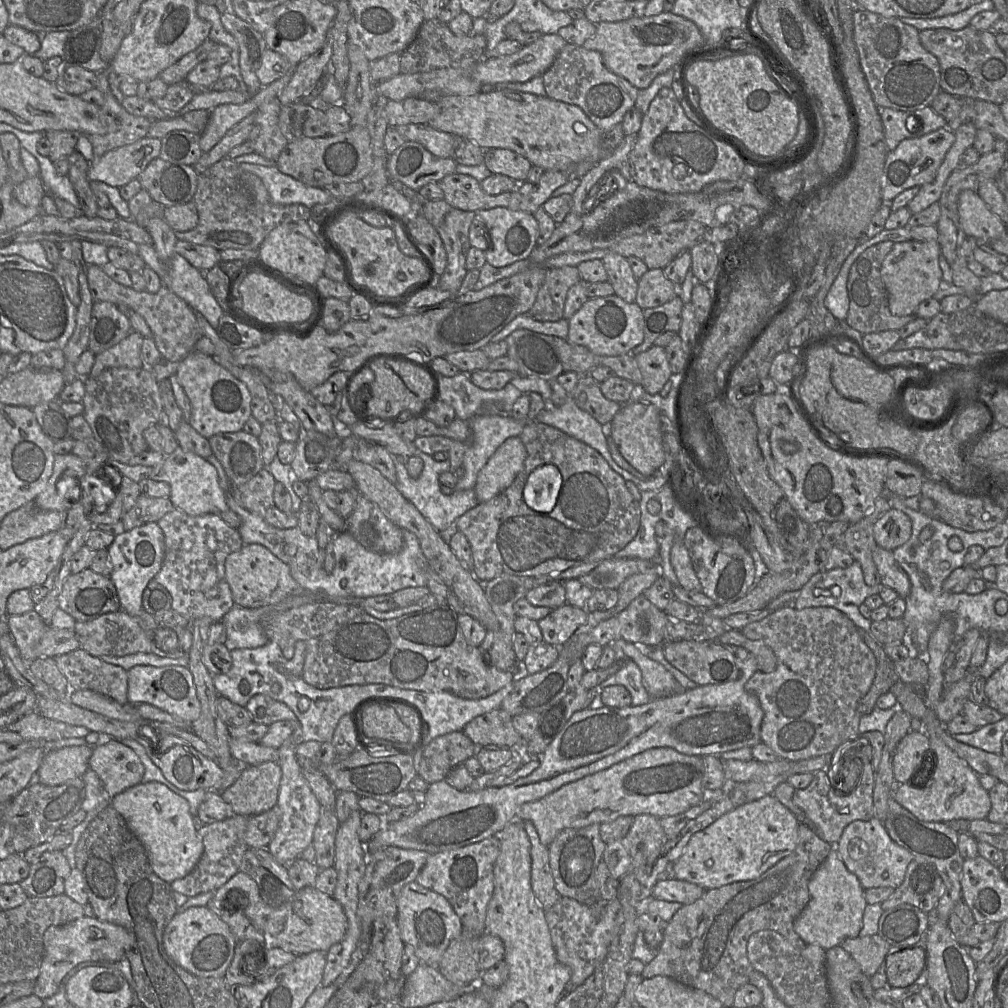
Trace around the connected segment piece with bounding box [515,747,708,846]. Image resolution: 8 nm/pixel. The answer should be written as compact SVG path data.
M669 747L651 748L611 767L567 783L547 796L521 805L516 813L518 821L531 821L540 842L549 846L556 836L567 828L583 828L603 824L620 816L649 814L658 818L686 813L699 805L707 796L703 786L704 762L701 756L689 756Z

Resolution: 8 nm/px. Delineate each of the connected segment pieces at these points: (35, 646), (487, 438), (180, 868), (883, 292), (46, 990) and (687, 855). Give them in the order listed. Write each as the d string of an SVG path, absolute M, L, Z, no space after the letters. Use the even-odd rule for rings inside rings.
M34 610L22 615L6 616L10 634L22 659L31 663L38 658L56 657L77 650L80 646L74 630L58 629L46 624Z
M475 416L469 421L471 429L470 443L467 444L467 449L464 455L463 468L465 473L462 478L458 479L458 482L453 490L468 490L474 489L479 472L487 464L496 450L509 438L518 437L522 431L526 422L532 422L528 419L526 421L514 420L511 416Z
M157 781L139 783L112 797L112 806L125 819L128 828L146 849L150 865L157 876L167 883L188 875L203 854L203 842L197 832L196 818L190 812L187 800Z
M884 241L867 248L857 257L850 268L847 280L849 310L845 321L862 335L887 330L898 331L918 318L916 313L908 316L894 316L890 312L888 292L881 278L881 266L893 244L891 241Z
M83 916L65 925L48 927L44 933L43 943L44 955L33 994L46 999L58 991L62 979L78 964L87 961L115 963L123 959L129 944L129 934L119 925L96 917Z
M773 794L742 804L692 835L684 852L672 866L673 877L694 883L705 890L733 882L756 879L793 852L798 844L799 824L797 817Z

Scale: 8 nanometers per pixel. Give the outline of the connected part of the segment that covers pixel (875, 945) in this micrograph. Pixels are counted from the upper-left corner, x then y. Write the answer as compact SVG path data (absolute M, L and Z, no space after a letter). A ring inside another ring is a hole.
M878 934L848 938L839 946L852 956L868 977L872 977L878 971L891 948Z

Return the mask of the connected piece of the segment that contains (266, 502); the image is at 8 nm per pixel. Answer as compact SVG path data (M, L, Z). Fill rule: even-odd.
M262 468L248 482L232 487L231 495L236 502L251 513L262 517L268 524L279 529L298 527L296 514L285 514L279 510L273 499L276 480Z

